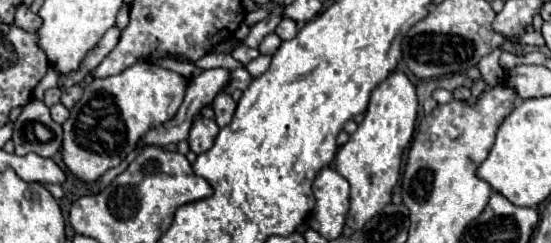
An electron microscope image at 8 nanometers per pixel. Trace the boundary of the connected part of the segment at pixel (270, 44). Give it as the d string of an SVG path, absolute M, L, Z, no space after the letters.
M268 34L264 40L262 40L262 44L258 46L258 50L260 50L260 54L272 54L272 52L276 52L278 50L278 46L280 46L280 38L278 38L278 34Z

